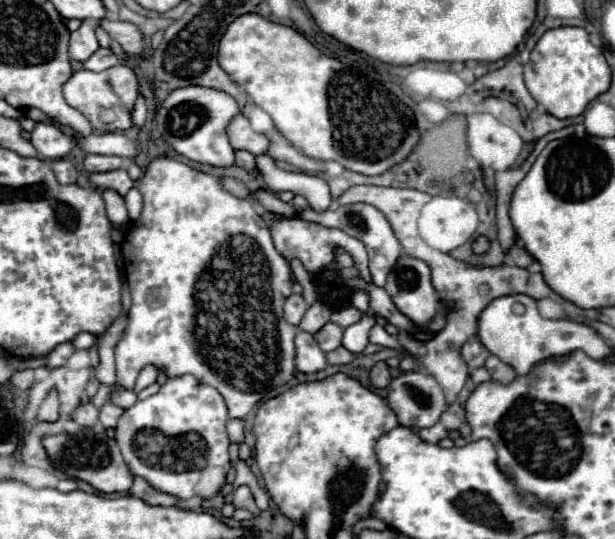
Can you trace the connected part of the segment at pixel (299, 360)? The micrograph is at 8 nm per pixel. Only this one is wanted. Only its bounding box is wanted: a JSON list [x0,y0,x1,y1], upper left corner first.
[295,331,327,373]

